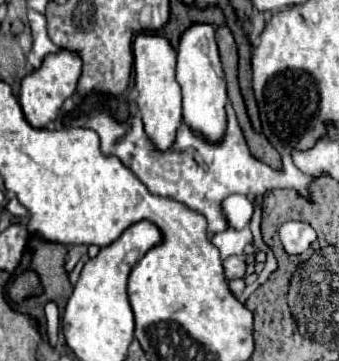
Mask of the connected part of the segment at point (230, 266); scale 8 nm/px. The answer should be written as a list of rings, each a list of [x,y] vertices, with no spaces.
[[[229,256],[223,262],[225,268],[225,276],[227,278],[245,278],[245,270],[247,270],[247,262],[241,256]]]

